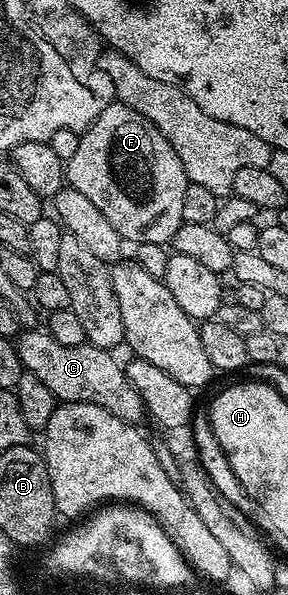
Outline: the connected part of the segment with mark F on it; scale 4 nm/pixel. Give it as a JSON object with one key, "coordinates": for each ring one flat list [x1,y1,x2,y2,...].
{"coordinates":[[108,102,105,110,101,110,97,119,81,133,77,151,73,158,65,161,65,180,70,187,81,190,81,194,85,194,85,198,89,198,89,202,105,214,113,230,117,230,117,234,132,245,145,242,170,245,184,223,181,206,189,181,181,166,181,158,177,158,173,146,169,146,161,130,157,130,149,118,124,104]]}

